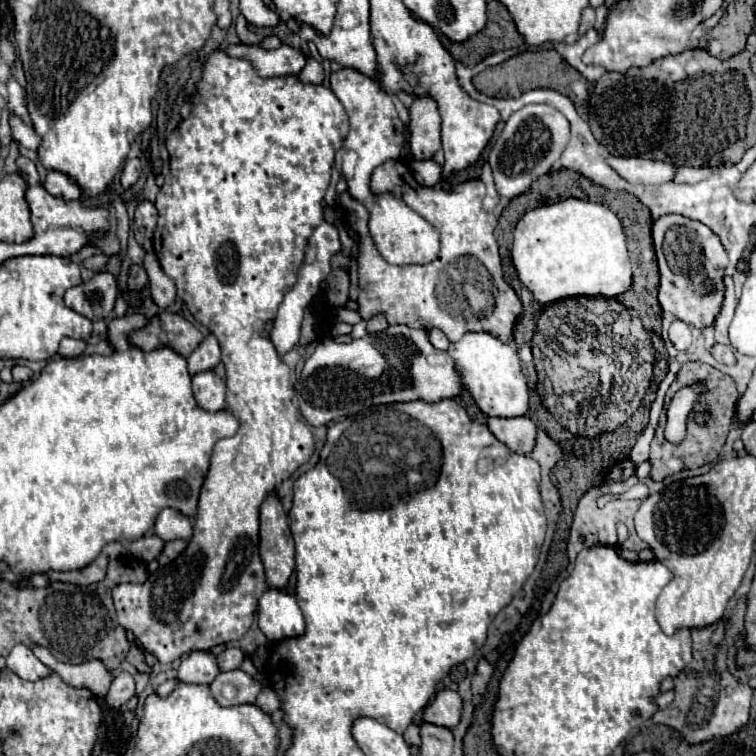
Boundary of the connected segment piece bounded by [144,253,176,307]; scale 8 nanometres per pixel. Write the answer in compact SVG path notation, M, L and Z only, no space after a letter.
M154 253L146 255L144 269L150 277L150 293L152 293L154 303L160 307L170 307L176 299L176 285L174 285L174 281L170 281L170 277L166 273L162 273L160 263Z

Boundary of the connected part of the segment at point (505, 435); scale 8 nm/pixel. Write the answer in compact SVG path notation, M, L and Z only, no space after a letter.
M526 415L514 417L514 419L490 417L488 429L494 433L498 441L502 441L508 449L512 449L518 455L528 455L534 451L538 425Z

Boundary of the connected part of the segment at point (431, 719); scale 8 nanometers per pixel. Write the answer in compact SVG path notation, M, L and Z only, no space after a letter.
M444 689L436 693L434 701L424 709L424 721L438 727L454 729L460 721L460 711L462 711L460 695L456 691Z

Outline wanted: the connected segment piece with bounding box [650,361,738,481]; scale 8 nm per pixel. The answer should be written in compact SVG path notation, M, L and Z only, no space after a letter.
M692 361L692 363L686 363L682 369L682 373L677 375L675 381L670 387L670 395L674 391L678 391L680 387L684 385L690 385L690 383L704 383L704 393L700 393L700 403L702 405L710 405L710 421L706 425L696 425L694 421L688 421L686 425L686 441L674 445L670 441L664 439L664 427L658 427L654 439L652 439L652 449L650 449L650 465L652 465L652 481L664 481L668 475L672 475L674 471L680 471L680 469L694 469L694 467L702 467L706 463L714 463L726 443L726 437L730 433L730 425L732 425L732 415L734 415L734 403L738 399L738 393L736 393L736 385L734 381L716 371L714 367L706 365L706 363L698 363L698 361Z

